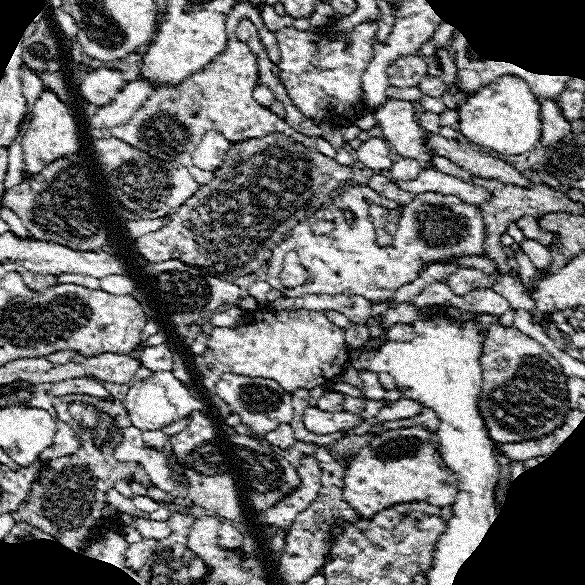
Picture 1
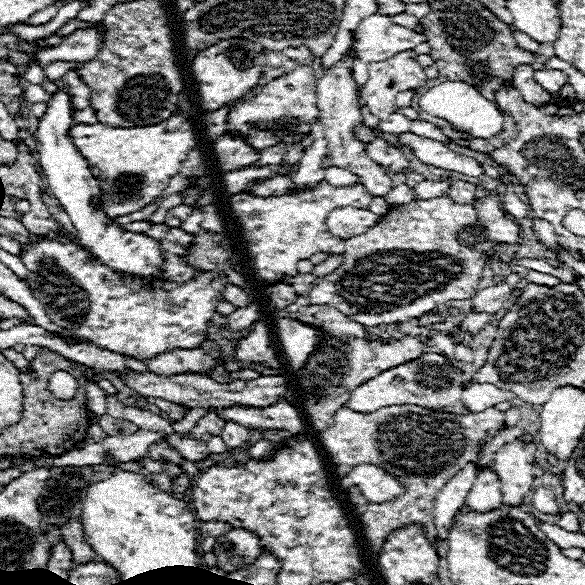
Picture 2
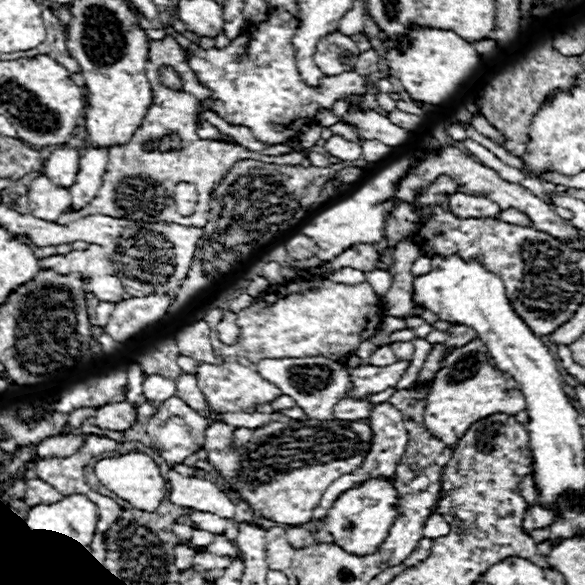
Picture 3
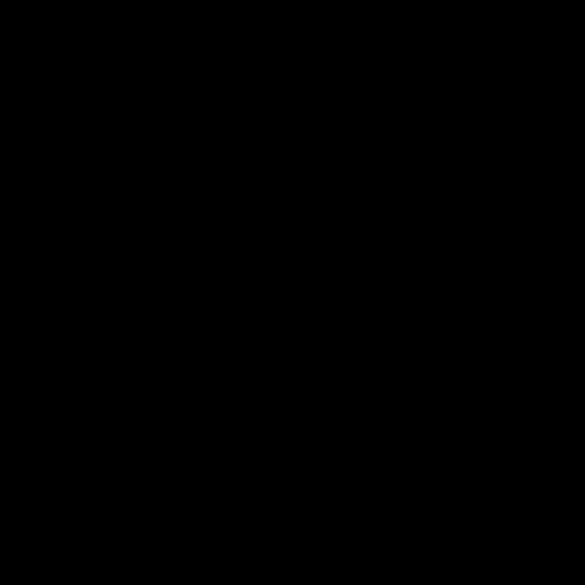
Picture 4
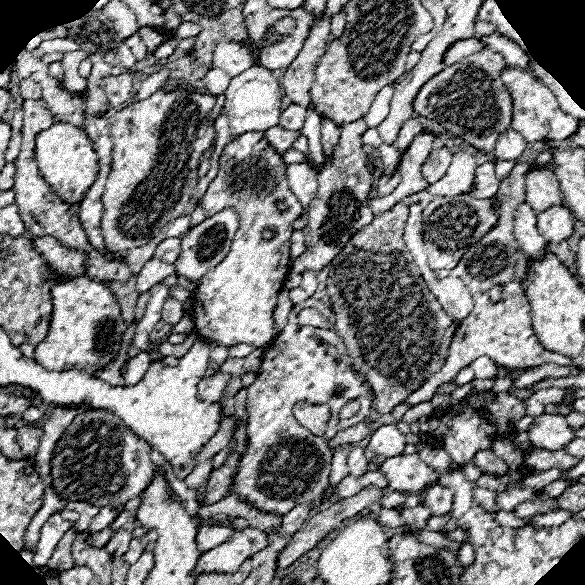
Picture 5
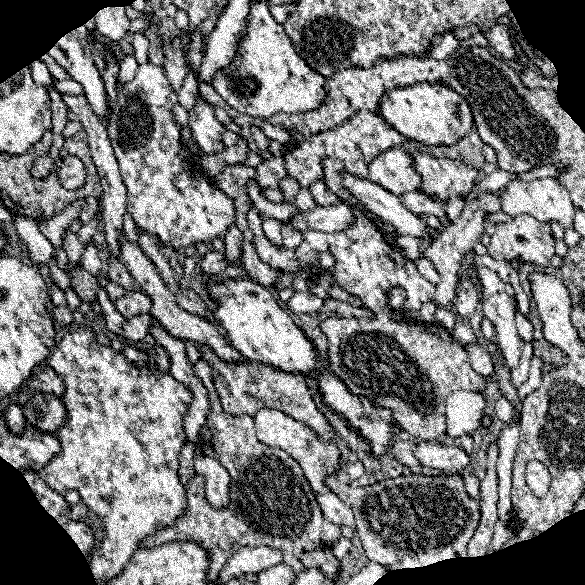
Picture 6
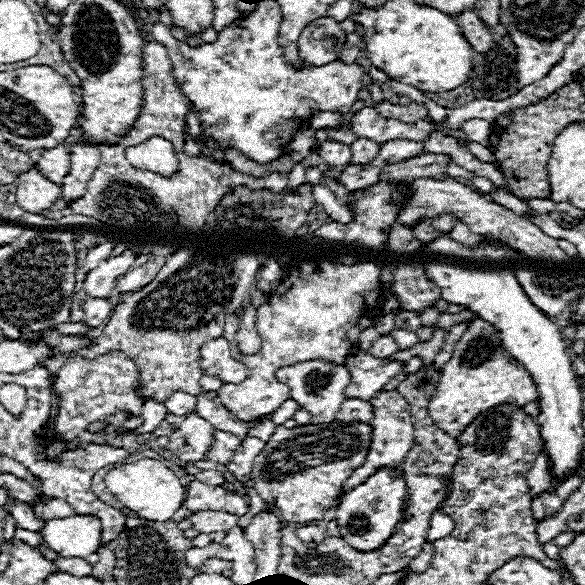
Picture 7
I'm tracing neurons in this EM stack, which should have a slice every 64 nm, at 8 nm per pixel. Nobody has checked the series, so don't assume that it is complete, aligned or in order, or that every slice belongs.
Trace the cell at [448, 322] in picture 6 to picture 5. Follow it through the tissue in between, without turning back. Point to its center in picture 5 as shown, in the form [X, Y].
[292, 118]

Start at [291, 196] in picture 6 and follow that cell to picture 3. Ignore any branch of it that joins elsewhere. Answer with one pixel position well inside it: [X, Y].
[405, 350]

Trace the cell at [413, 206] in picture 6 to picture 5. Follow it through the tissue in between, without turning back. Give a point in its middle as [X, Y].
[206, 244]

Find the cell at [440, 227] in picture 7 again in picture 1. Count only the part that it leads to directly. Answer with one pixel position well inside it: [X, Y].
[465, 280]

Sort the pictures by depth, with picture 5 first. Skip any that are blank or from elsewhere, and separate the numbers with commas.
5, 1, 3, 7, 2, 6

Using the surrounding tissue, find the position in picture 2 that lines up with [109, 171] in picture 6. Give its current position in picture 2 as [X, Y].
[91, 352]

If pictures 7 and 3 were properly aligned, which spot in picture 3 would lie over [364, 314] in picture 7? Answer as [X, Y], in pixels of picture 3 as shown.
[360, 327]

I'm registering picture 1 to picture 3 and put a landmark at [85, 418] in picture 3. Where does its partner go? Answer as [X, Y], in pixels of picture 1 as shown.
[81, 353]

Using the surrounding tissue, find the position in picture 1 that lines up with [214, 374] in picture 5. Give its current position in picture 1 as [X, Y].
[379, 336]

